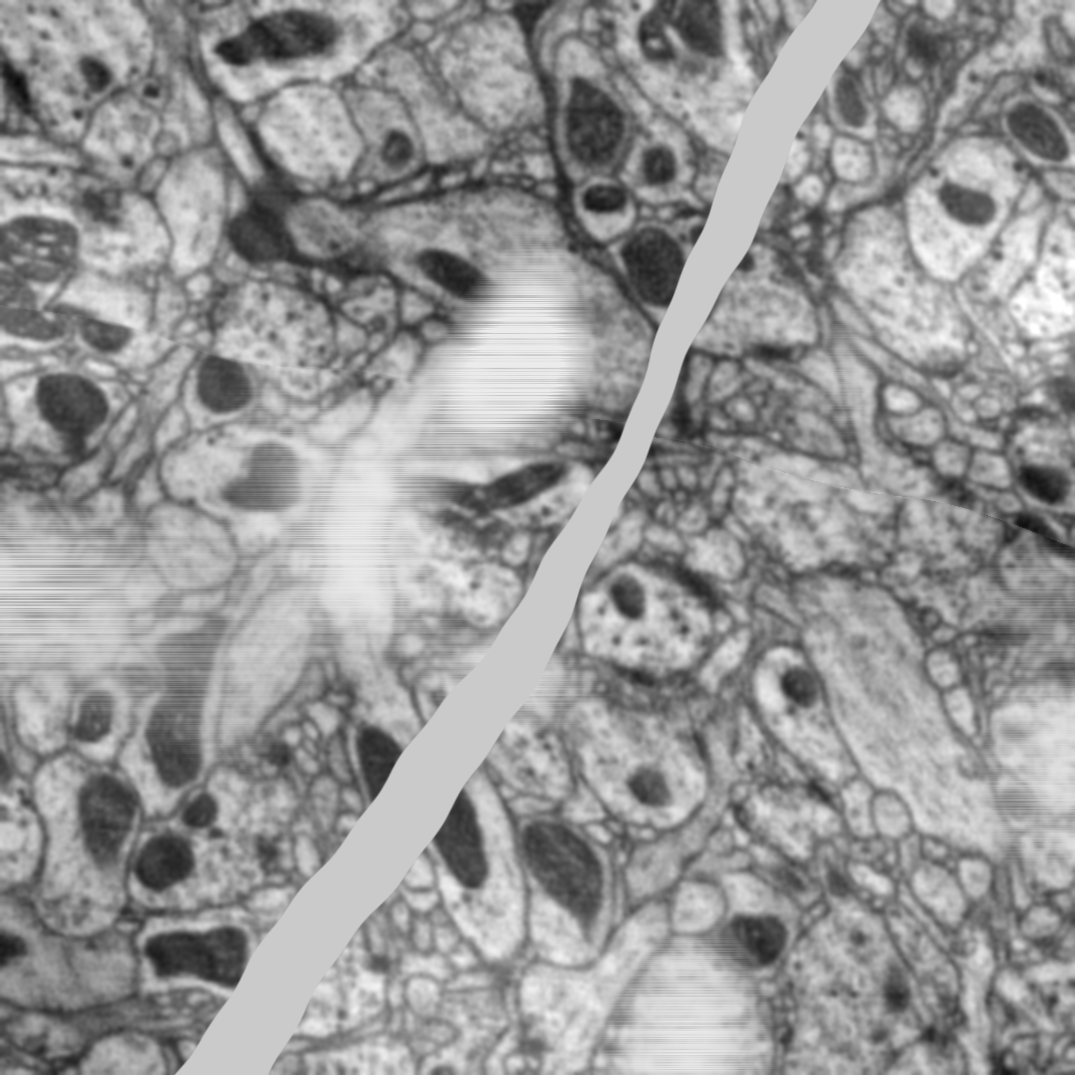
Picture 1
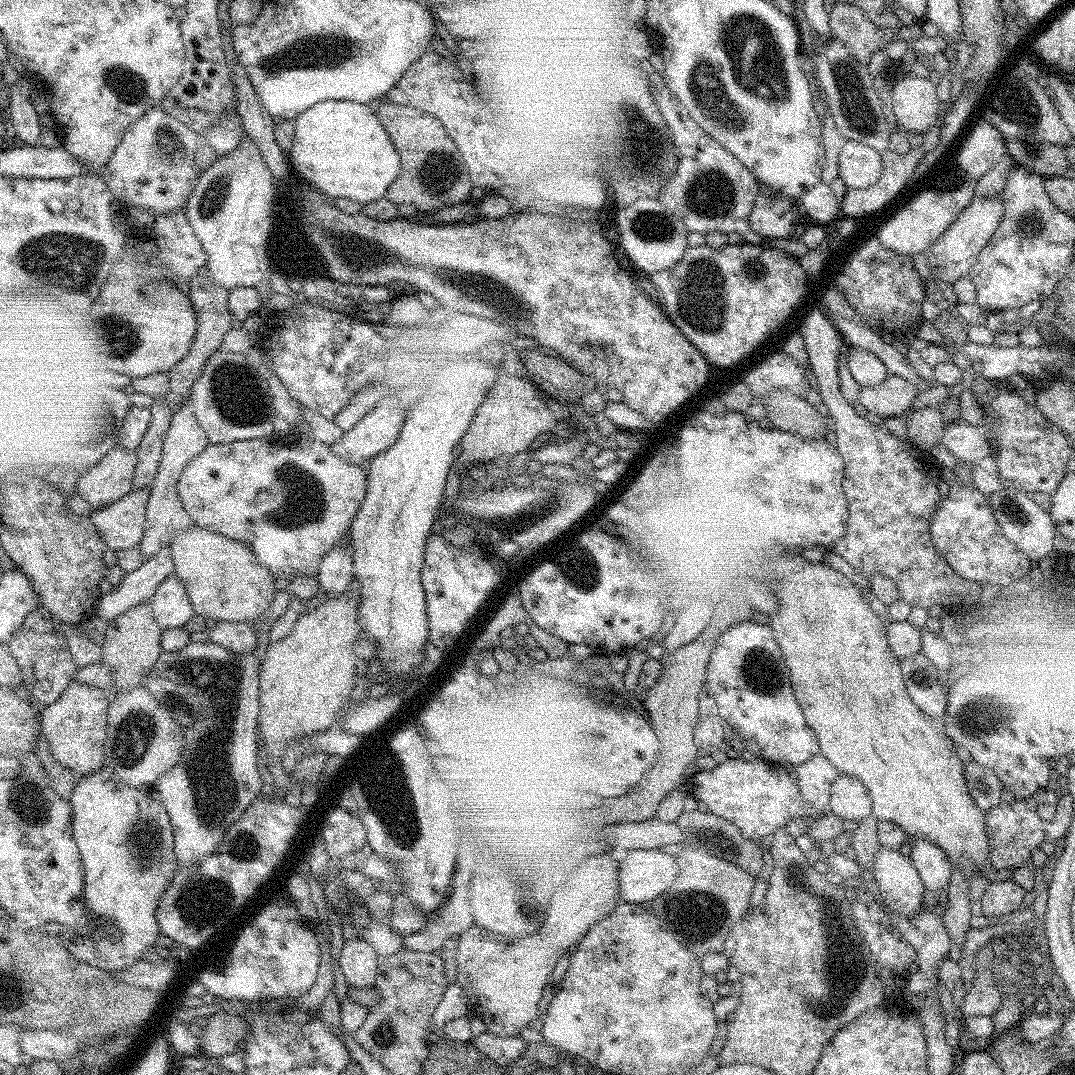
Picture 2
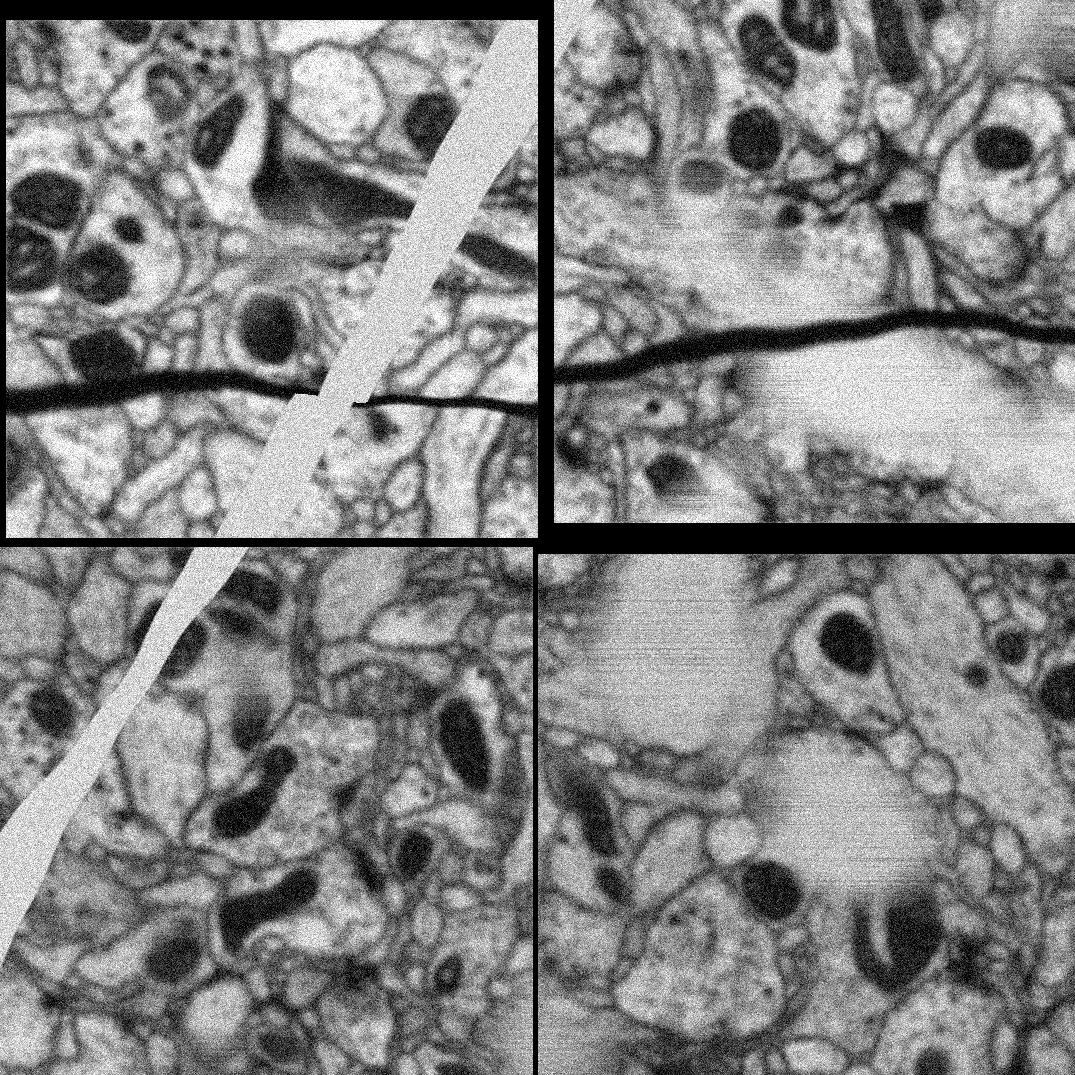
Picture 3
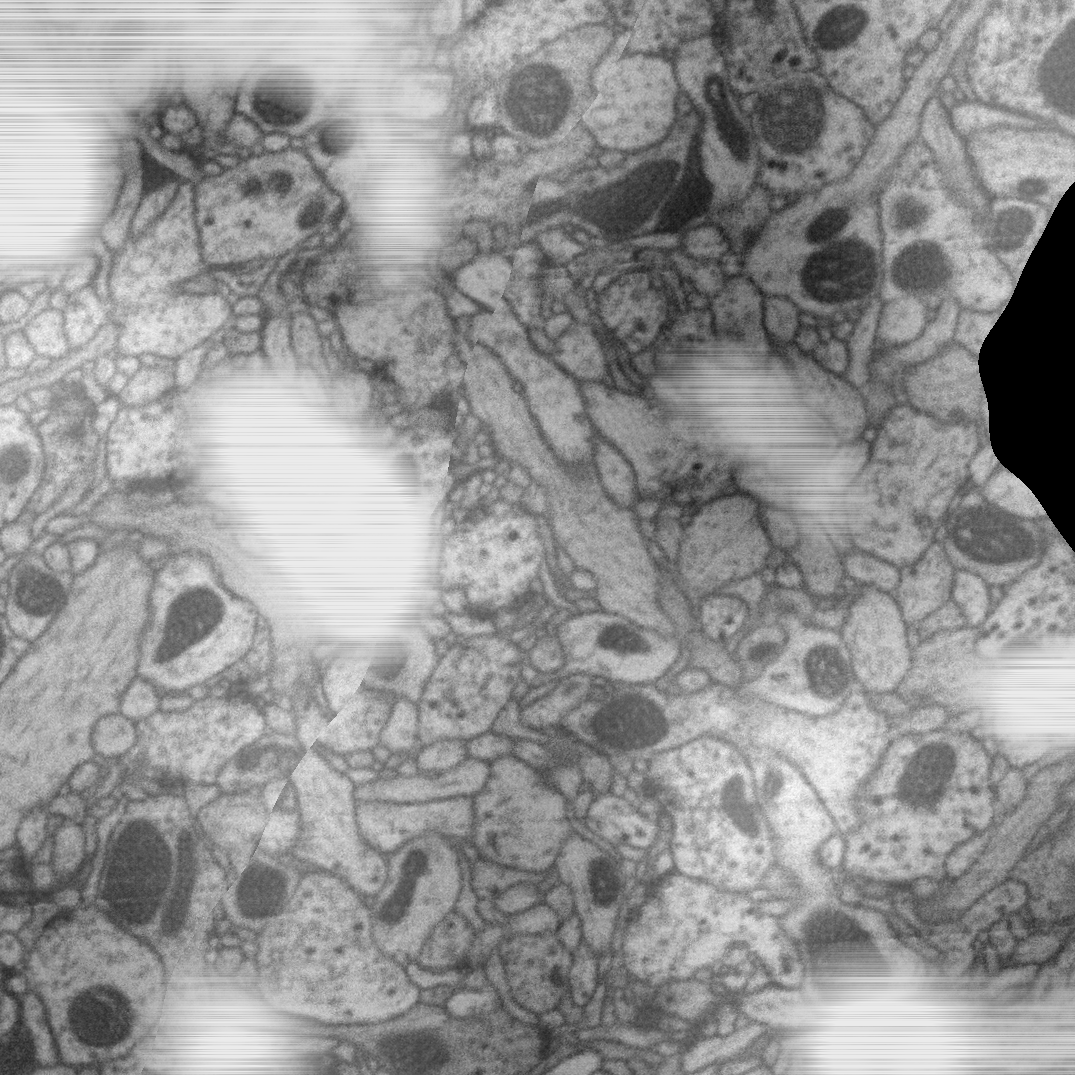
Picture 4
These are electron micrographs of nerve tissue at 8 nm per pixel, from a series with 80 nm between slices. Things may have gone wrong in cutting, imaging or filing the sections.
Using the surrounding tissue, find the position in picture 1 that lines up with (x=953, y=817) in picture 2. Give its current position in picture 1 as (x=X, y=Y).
(x=992, y=835)

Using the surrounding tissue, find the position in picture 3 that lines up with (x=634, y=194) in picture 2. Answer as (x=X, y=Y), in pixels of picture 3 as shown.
(x=685, y=145)

